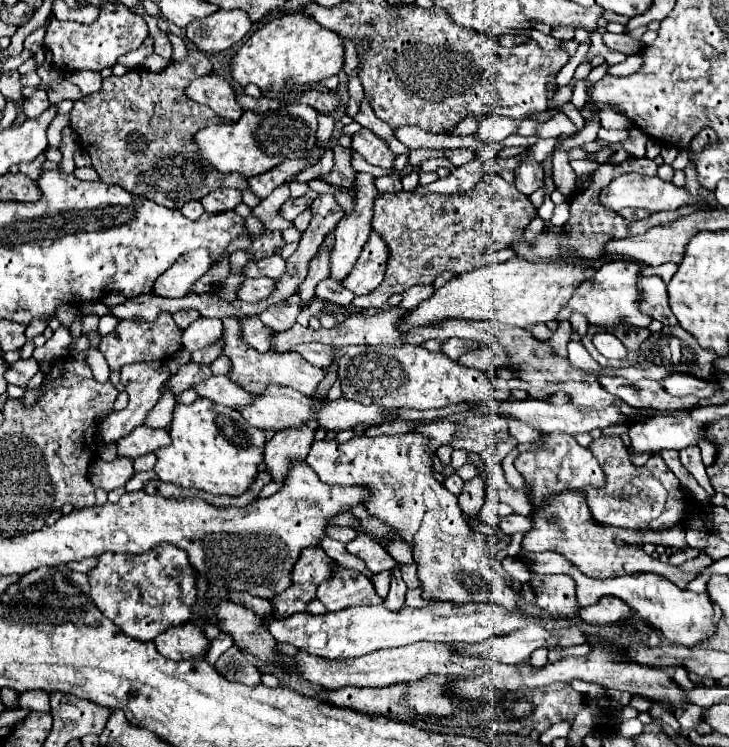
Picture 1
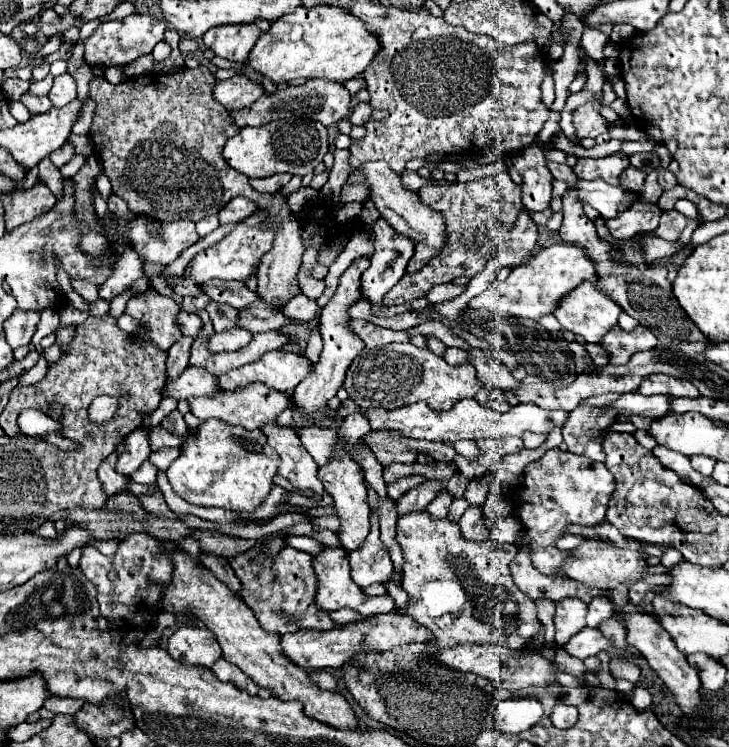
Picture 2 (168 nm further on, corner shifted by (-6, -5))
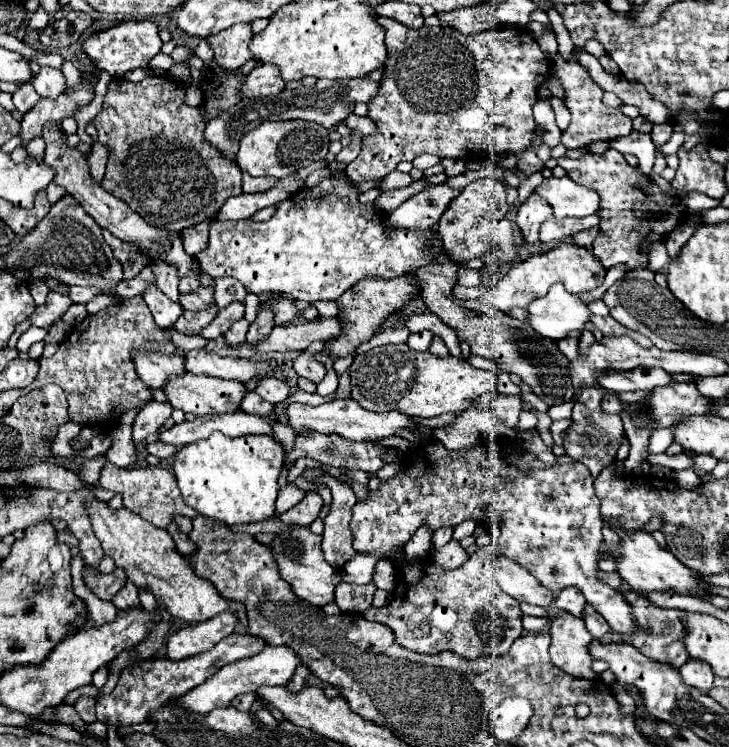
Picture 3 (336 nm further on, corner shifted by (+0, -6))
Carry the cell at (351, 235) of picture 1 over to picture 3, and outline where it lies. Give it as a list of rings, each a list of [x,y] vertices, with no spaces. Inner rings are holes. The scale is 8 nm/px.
[[[399,276],[399,278],[365,278],[359,280],[357,284],[353,284],[353,288],[345,290],[345,294],[341,294],[341,298],[335,300],[337,308],[339,308],[339,322],[341,322],[341,334],[327,340],[325,342],[325,350],[323,354],[327,354],[329,358],[337,360],[337,358],[345,358],[345,356],[355,356],[355,350],[367,342],[375,330],[381,326],[381,322],[395,310],[403,308],[409,300],[405,300],[405,296],[409,296],[409,292],[417,292],[419,290],[413,286],[413,278],[409,276]]]

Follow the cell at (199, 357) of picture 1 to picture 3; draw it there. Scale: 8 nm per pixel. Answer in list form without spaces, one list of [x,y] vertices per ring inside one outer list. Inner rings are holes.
[[[237,320],[237,322],[223,334],[225,342],[227,342],[229,346],[237,346],[237,344],[245,342],[247,328],[249,328],[249,322],[247,322],[247,320]]]

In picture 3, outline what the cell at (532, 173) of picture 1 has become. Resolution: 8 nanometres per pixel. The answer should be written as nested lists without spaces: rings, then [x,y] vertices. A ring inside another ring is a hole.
[[[531,192],[531,196],[525,202],[521,202],[517,212],[517,224],[529,244],[539,242],[539,226],[551,214],[553,210],[549,208],[547,200],[543,200],[537,192]]]

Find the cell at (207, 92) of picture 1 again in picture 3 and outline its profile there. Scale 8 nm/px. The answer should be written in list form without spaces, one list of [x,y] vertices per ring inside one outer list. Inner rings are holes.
[[[259,64],[243,80],[243,84],[239,88],[239,94],[241,94],[241,98],[273,96],[283,88],[285,88],[285,82],[277,76],[277,70],[271,64]]]

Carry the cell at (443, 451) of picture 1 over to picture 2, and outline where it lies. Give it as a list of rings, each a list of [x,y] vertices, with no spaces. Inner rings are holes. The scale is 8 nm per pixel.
[[[443,491],[429,507],[427,507],[427,513],[431,519],[443,519],[447,517],[447,511],[449,511],[449,505],[451,505],[451,495],[447,491]]]

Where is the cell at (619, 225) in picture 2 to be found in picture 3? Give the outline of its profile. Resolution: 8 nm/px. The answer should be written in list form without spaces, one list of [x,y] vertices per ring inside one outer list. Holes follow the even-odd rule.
[[[593,226],[593,228],[589,228],[589,230],[583,230],[583,232],[579,232],[577,236],[575,236],[575,244],[581,244],[581,246],[585,246],[585,248],[591,248],[591,244],[593,244],[593,240],[599,236],[599,226]]]

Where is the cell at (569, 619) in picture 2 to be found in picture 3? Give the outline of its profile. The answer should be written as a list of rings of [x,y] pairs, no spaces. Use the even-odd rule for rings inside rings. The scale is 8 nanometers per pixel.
[[[559,612],[551,624],[551,662],[575,678],[597,678],[587,652],[591,640],[593,636],[587,632],[583,620],[577,620],[569,612]]]

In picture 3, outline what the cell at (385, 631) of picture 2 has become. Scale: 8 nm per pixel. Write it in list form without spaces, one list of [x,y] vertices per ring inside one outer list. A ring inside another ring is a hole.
[[[265,646],[259,654],[237,660],[233,664],[227,664],[225,668],[221,668],[217,674],[213,674],[211,678],[207,678],[201,686],[193,688],[189,694],[181,696],[179,704],[181,708],[189,710],[189,712],[197,712],[197,714],[207,714],[213,708],[219,706],[229,706],[231,700],[239,694],[245,692],[255,692],[261,684],[269,684],[269,686],[277,686],[277,684],[287,684],[293,680],[297,668],[303,664],[303,660],[299,658],[297,652],[293,652],[293,648],[287,646]]]

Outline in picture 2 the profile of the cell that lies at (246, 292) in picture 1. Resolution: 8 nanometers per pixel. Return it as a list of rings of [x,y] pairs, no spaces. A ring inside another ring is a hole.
[[[211,281],[211,283],[197,283],[205,295],[209,295],[213,301],[223,301],[235,309],[243,309],[247,305],[251,305],[251,301],[255,301],[259,295],[249,291],[245,287],[245,283],[241,281],[231,281],[231,283],[223,283],[223,281]]]

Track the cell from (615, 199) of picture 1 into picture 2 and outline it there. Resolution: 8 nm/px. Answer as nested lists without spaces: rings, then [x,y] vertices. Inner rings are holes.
[[[577,179],[573,189],[577,191],[577,199],[581,205],[591,205],[605,219],[611,219],[617,215],[617,205],[621,201],[625,201],[625,199],[637,201],[637,195],[629,193],[625,187],[613,187],[599,179],[595,179],[595,181]]]

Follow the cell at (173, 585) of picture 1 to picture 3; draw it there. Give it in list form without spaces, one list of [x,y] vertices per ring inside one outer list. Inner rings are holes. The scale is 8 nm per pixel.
[[[83,566],[83,580],[87,584],[87,588],[105,602],[111,602],[113,596],[125,586],[127,576],[125,572],[121,572],[121,568],[115,568],[111,574],[101,574],[97,568],[93,566]]]

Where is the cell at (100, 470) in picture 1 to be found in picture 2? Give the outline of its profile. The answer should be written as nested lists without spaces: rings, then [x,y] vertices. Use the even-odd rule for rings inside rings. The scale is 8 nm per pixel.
[[[141,425],[139,429],[131,431],[131,435],[127,435],[125,439],[125,451],[117,461],[117,471],[123,473],[125,477],[133,475],[141,467],[141,463],[147,461],[151,455],[151,443],[147,439],[147,431],[151,429]]]

